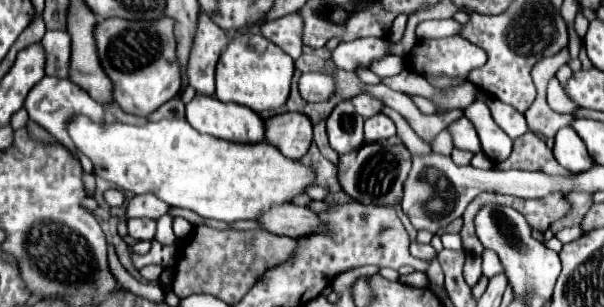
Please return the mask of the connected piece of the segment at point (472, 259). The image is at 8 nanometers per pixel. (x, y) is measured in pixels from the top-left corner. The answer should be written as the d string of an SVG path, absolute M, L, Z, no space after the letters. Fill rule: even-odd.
M466 254L466 264L464 264L464 278L468 282L468 286L474 286L478 282L478 278L482 276L482 258L478 254Z

